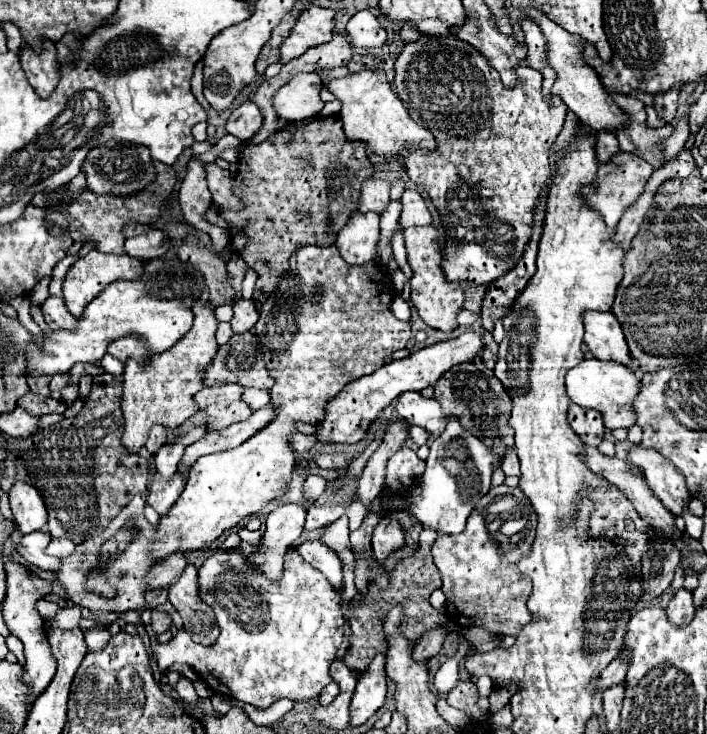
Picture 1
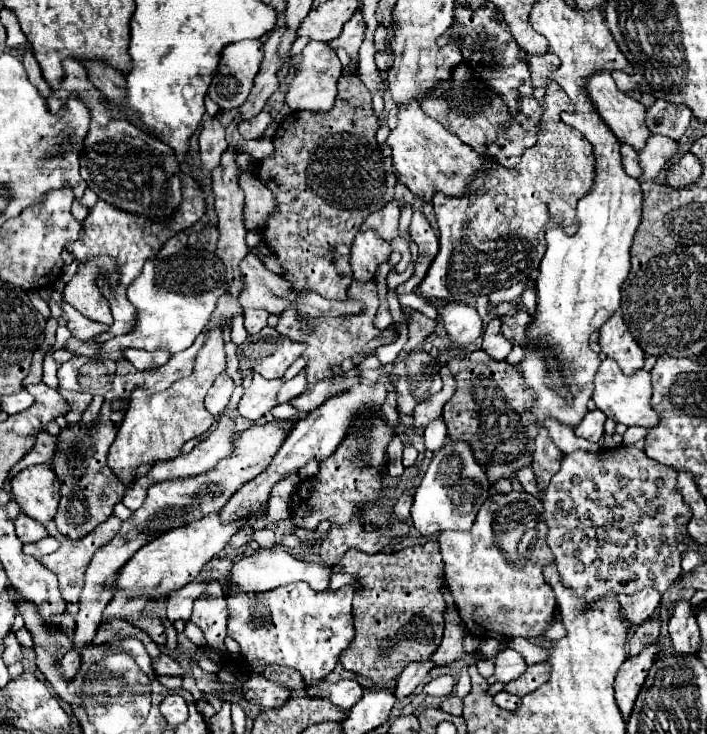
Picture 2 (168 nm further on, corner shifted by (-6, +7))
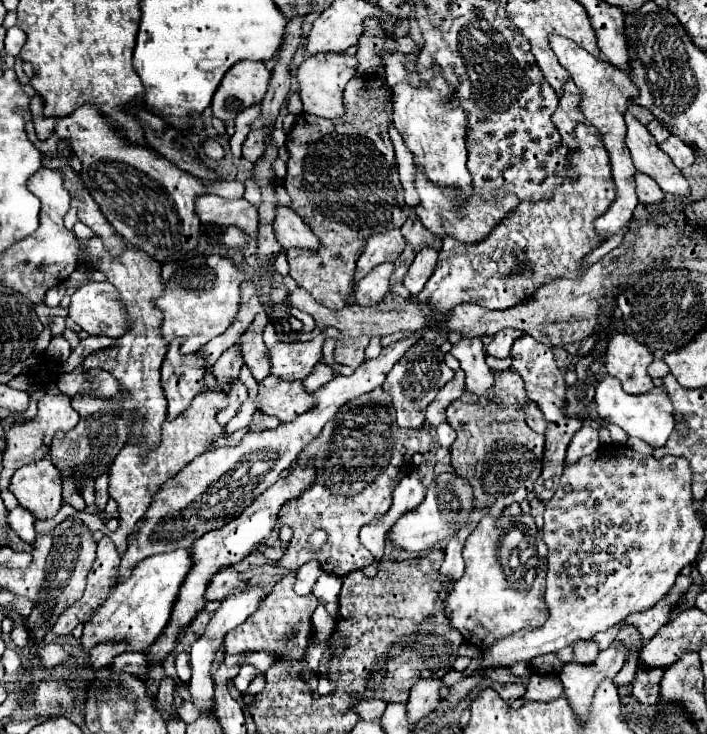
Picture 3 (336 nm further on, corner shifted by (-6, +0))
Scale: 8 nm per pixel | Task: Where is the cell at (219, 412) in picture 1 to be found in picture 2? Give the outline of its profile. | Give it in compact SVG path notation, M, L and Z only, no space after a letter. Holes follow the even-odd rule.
M255 373L253 381L255 381L255 391L251 391L249 387L247 393L241 397L239 413L249 421L259 421L277 405L277 393L283 385L283 379L269 381L259 373Z

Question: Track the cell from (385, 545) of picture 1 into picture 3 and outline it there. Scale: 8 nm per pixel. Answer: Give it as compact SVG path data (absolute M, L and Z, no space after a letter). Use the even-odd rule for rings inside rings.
M411 472L397 484L397 488L393 492L393 504L387 512L387 516L383 518L383 524L387 528L391 528L405 512L417 508L423 502L423 498L425 498L425 488L421 486L417 472Z

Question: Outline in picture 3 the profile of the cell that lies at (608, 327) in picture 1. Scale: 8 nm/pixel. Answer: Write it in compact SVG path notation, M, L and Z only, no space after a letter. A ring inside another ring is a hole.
M615 332L609 338L605 352L607 374L621 380L623 390L629 394L643 394L653 388L647 374L647 366L653 362L653 354L639 344L633 336Z

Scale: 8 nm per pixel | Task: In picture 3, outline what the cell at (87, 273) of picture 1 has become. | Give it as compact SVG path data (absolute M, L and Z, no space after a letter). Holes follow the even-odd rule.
M109 281L105 282L87 282L81 284L75 294L71 296L71 304L69 304L69 316L73 318L73 322L77 322L87 334L91 336L111 336L111 338L119 338L121 334L127 332L129 324L127 324L127 314L121 312L121 302L117 296L117 290Z

